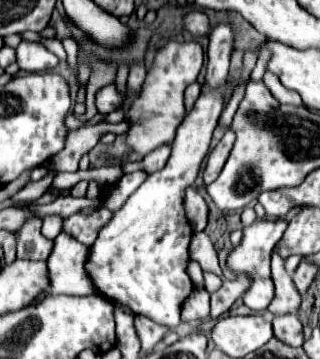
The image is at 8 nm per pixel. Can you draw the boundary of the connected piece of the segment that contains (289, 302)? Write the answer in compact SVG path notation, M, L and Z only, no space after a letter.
M273 254L273 260L271 260L271 274L273 274L273 282L275 282L275 298L269 304L269 312L273 316L297 312L299 304L301 304L301 296L291 280L291 276L283 268L283 258L279 258L277 254Z

